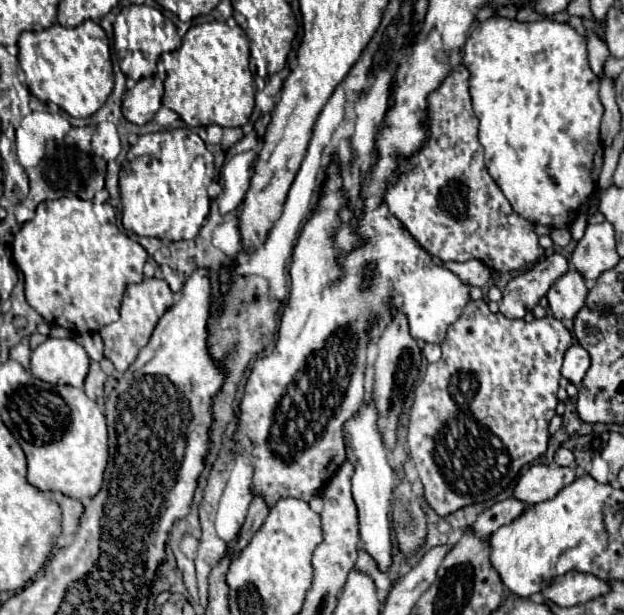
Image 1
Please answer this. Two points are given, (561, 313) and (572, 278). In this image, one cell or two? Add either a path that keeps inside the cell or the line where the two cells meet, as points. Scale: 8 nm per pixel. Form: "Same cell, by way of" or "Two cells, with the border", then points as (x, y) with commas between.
Same cell, by way of (563, 307)

